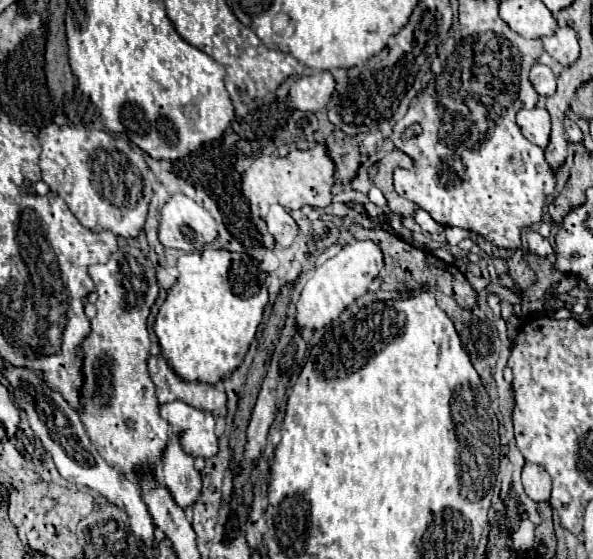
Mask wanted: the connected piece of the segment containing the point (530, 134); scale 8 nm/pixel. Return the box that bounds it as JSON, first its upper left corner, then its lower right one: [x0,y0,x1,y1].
[516,107,550,147]

